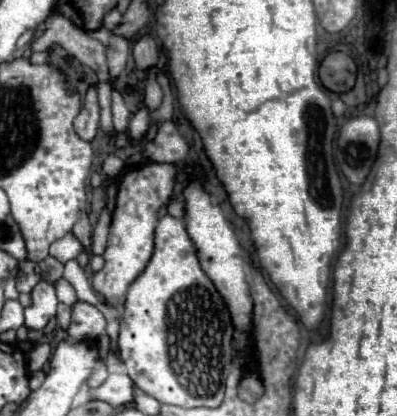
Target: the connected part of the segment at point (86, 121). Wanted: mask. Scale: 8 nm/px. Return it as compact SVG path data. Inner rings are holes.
M91 88L87 92L87 98L85 98L85 104L81 108L81 112L77 114L75 118L75 132L79 134L81 140L87 140L91 142L97 134L97 128L99 128L99 102L97 102L97 92L95 88Z

